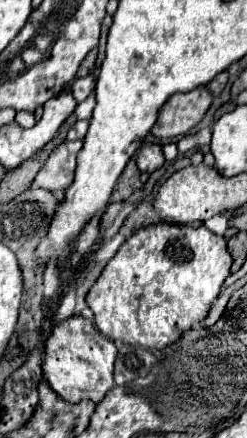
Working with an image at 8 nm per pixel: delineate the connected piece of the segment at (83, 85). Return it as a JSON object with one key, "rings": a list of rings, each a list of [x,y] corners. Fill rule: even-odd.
{"rings":[[[90,75],[78,79],[78,81],[72,85],[72,95],[74,95],[76,103],[82,103],[82,101],[88,97],[88,93],[90,93],[92,89],[94,89],[94,81],[92,81]]]}

